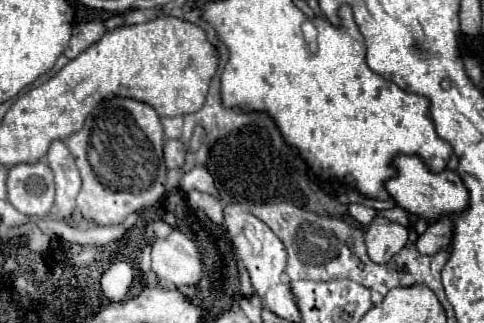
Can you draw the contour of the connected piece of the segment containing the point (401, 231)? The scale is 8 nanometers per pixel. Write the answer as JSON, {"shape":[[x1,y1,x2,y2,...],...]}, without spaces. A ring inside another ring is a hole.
{"shape":[[377,217,365,231,367,255,375,263,389,263,407,243,407,229,399,223,391,223,383,217]]}

